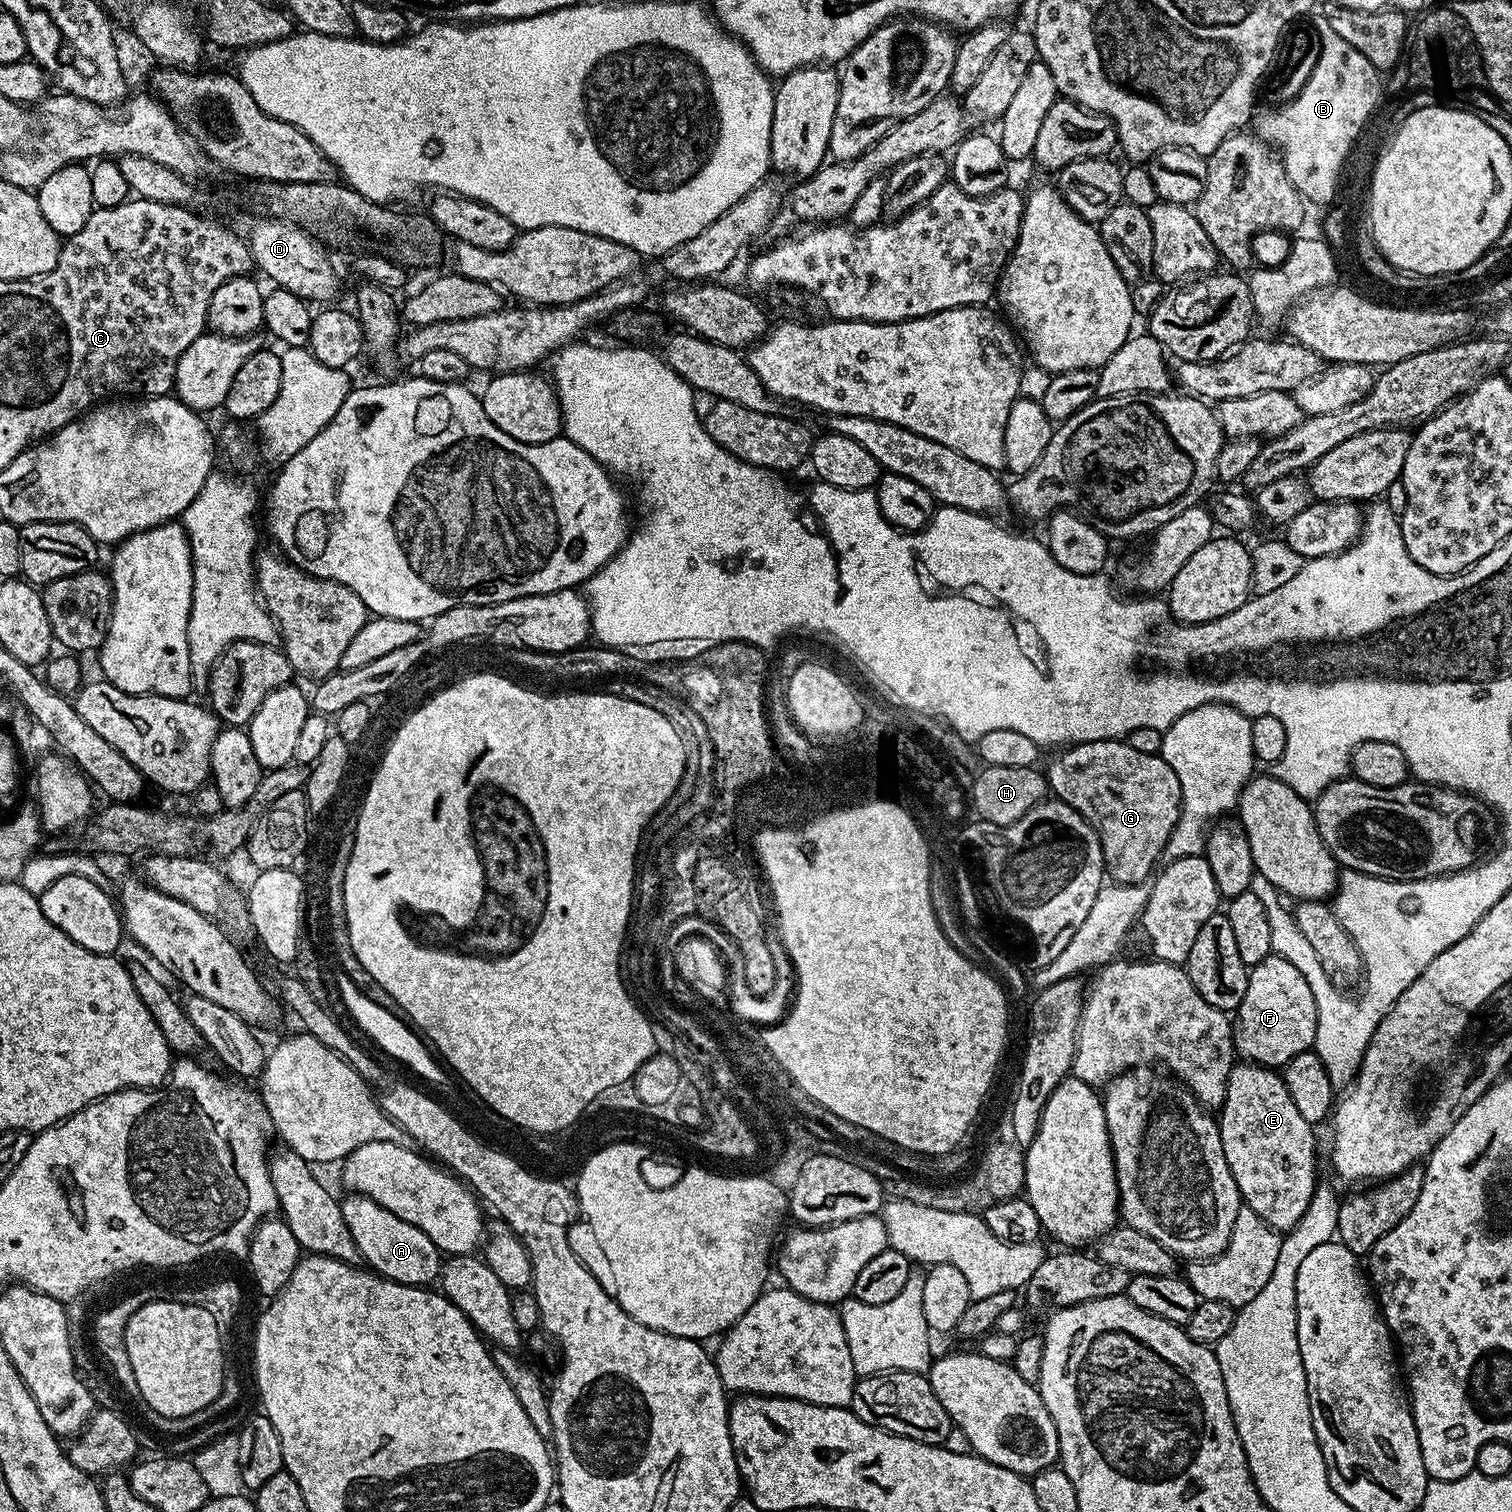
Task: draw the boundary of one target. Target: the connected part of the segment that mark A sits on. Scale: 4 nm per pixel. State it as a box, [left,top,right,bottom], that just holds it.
[340,1194,442,1286]

